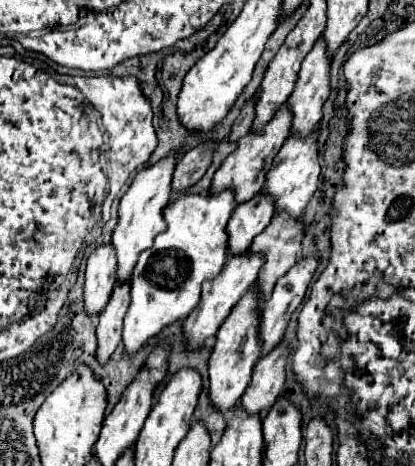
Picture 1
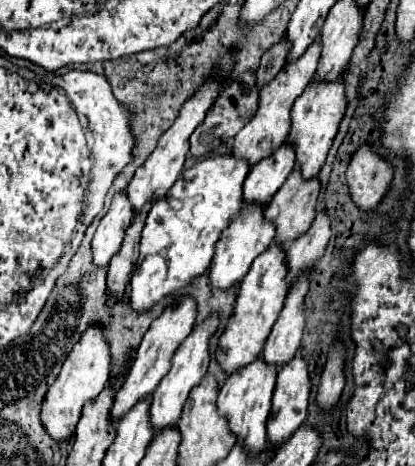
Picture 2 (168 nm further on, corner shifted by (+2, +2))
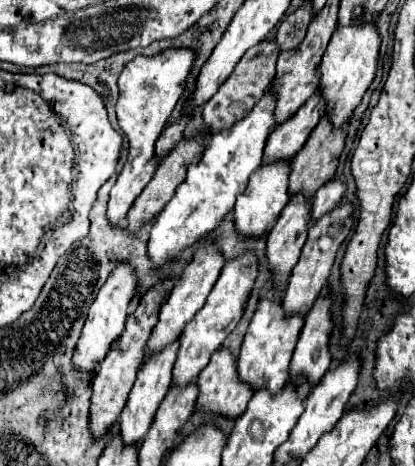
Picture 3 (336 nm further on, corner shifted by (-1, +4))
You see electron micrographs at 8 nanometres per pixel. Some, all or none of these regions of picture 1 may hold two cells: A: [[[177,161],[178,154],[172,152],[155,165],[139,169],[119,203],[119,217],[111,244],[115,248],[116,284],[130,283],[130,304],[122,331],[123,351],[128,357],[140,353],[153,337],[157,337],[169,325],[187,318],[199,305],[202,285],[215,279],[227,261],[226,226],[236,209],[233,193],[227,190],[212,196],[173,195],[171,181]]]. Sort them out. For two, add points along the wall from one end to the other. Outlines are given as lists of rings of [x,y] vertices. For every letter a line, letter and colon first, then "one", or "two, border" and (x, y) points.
A: two, border (173, 195), (162, 212), (165, 228), (138, 255), (132, 268), (130, 282)

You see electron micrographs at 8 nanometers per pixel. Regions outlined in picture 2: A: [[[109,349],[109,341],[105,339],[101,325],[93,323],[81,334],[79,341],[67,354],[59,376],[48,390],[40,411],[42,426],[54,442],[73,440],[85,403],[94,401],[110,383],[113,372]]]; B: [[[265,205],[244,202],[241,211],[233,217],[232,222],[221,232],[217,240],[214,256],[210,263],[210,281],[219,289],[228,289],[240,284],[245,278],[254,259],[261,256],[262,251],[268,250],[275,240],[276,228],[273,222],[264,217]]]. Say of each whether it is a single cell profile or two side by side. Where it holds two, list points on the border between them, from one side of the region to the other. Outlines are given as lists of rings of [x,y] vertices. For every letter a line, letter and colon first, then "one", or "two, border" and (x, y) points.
A: one
B: one

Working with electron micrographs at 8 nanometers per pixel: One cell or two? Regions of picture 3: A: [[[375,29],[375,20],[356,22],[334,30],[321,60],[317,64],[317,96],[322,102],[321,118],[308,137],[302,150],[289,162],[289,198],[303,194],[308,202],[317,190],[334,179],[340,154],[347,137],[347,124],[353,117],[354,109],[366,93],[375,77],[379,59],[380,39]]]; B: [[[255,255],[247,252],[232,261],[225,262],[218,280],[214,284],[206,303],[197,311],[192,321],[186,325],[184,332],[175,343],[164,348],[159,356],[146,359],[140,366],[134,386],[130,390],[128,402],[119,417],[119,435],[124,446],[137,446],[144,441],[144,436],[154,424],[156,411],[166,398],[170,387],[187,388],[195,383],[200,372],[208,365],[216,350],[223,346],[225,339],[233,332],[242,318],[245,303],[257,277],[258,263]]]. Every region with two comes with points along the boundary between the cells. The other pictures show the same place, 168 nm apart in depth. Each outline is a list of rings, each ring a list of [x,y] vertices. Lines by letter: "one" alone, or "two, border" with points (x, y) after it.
A: two, border (321, 116), (334, 129), (345, 127)
B: two, border (177, 340), (178, 347), (171, 368), (171, 385)

